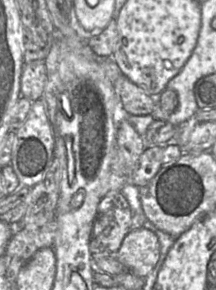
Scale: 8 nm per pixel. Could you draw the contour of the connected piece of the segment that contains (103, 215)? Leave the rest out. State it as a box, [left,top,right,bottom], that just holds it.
[89,191,132,262]

